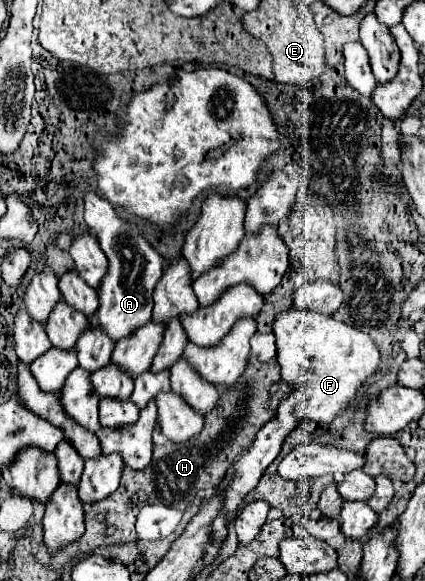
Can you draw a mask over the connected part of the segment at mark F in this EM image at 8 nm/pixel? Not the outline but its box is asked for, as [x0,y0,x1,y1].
[272,307,380,423]

